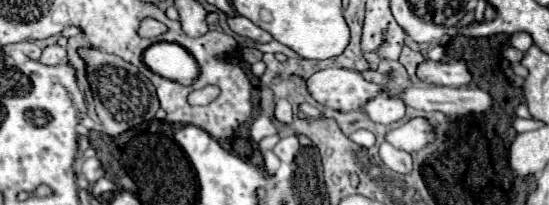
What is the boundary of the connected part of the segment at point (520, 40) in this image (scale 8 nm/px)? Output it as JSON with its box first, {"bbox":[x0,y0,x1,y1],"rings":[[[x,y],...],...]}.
{"bbox":[510,32,533,52],"rings":[[[517,32],[510,36],[510,44],[512,44],[514,48],[518,48],[520,52],[526,52],[526,50],[532,46],[533,41],[529,34]]]}

